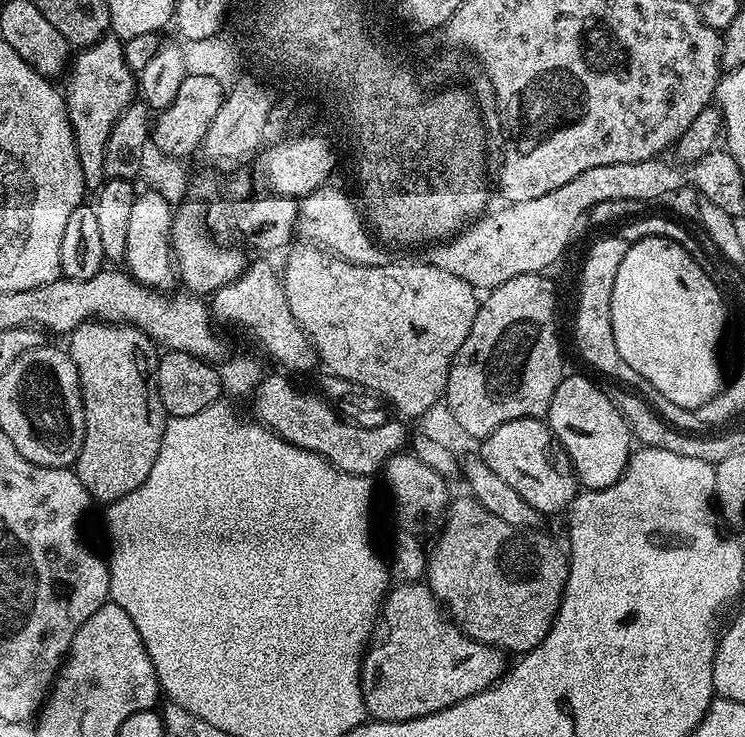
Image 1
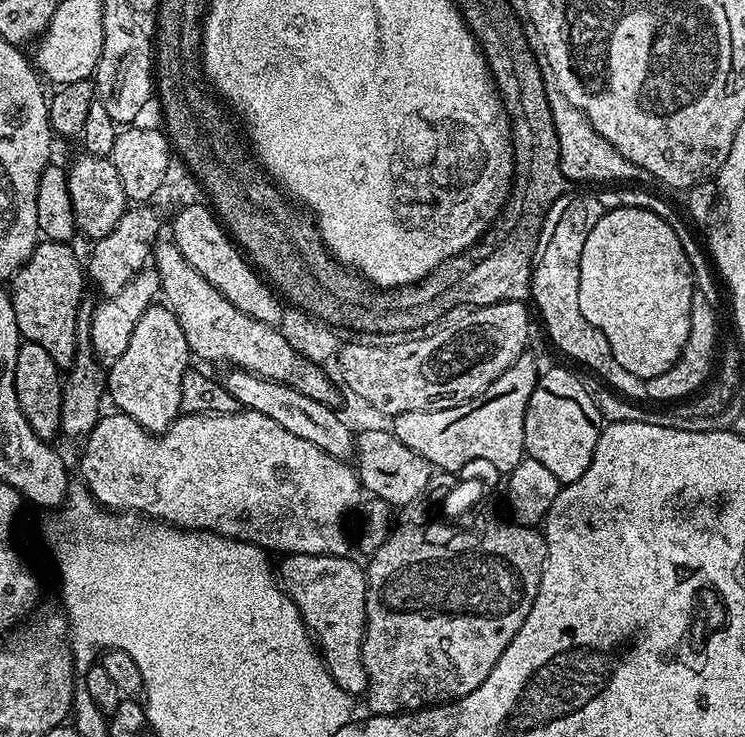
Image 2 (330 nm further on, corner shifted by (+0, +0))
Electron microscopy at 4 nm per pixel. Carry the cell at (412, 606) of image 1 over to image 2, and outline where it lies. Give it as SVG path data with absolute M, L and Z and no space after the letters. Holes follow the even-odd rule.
M288 554L278 564L278 580L287 596L298 606L305 626L314 637L324 665L330 670L334 682L354 698L367 693L368 675L360 661L366 626L366 586L368 577L348 556L311 556Z

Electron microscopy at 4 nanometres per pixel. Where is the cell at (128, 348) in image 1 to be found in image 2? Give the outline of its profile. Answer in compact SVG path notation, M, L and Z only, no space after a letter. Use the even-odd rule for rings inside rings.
M41 239L28 261L10 281L14 318L21 337L29 344L42 346L62 370L75 358L75 318L85 295L86 272L71 243ZM84 292L84 293L83 293Z

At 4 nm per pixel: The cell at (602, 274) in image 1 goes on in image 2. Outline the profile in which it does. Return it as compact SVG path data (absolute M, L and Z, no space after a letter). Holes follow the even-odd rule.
M591 194L591 196L576 196L573 198L572 201L569 202L568 205L565 206L564 209L561 207L559 209L560 217L556 220L556 225L551 228L550 231L547 233L546 239L543 241L542 247L538 253L538 259L535 261L534 267L532 269L532 294L530 297L531 303L534 305L536 303L536 308L540 311L540 316L544 319L544 328L548 331L548 336L550 339L556 343L556 348L560 352L565 352L566 355L569 356L572 360L577 360L580 364L585 364L587 371L589 373L595 374L597 377L600 378L609 388L615 390L617 393L623 394L625 397L631 398L633 401L636 402L644 402L648 400L647 392L646 392L646 384L642 378L638 378L634 374L630 374L630 370L626 370L619 364L618 358L614 358L614 354L610 350L610 342L606 342L606 334L602 334L602 330L598 330L594 326L590 326L590 322L586 322L586 318L582 318L582 310L578 306L578 282L580 281L580 259L582 258L582 246L586 246L586 238L590 234L590 230L594 230L594 226L598 226L598 218L602 218L604 216L605 210L600 203L599 198L596 194Z

